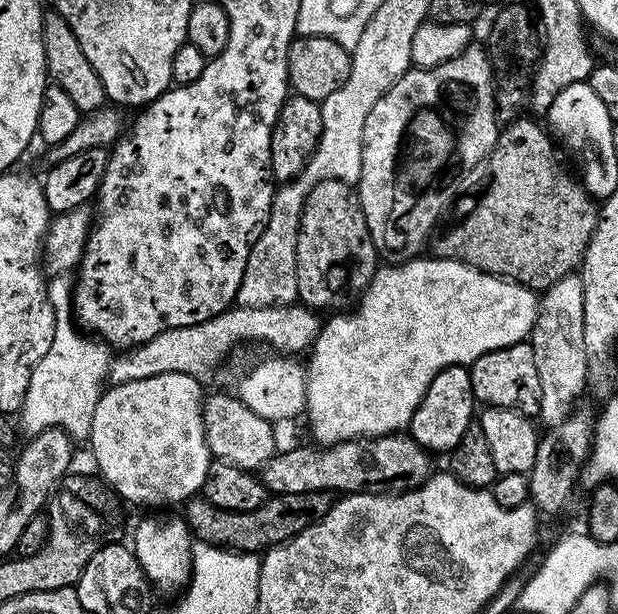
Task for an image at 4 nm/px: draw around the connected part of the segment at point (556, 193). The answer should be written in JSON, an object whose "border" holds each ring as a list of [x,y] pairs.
{"border":[[[513,118],[509,128],[502,127],[498,131],[497,145],[483,161],[481,193],[456,197],[451,215],[432,233],[431,248],[433,244],[432,255],[436,259],[463,262],[480,272],[515,280],[524,288],[532,288],[541,294],[555,282],[574,275],[580,269],[581,259],[595,230],[599,204],[581,180],[561,165],[554,137],[533,120],[517,119],[521,118]]]}

